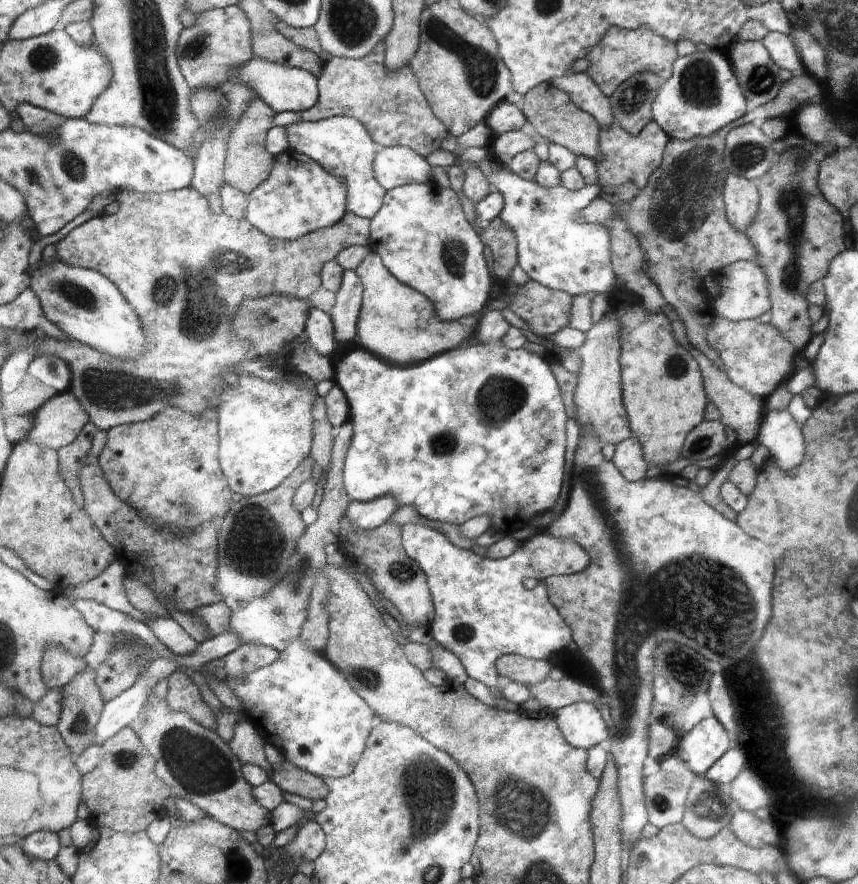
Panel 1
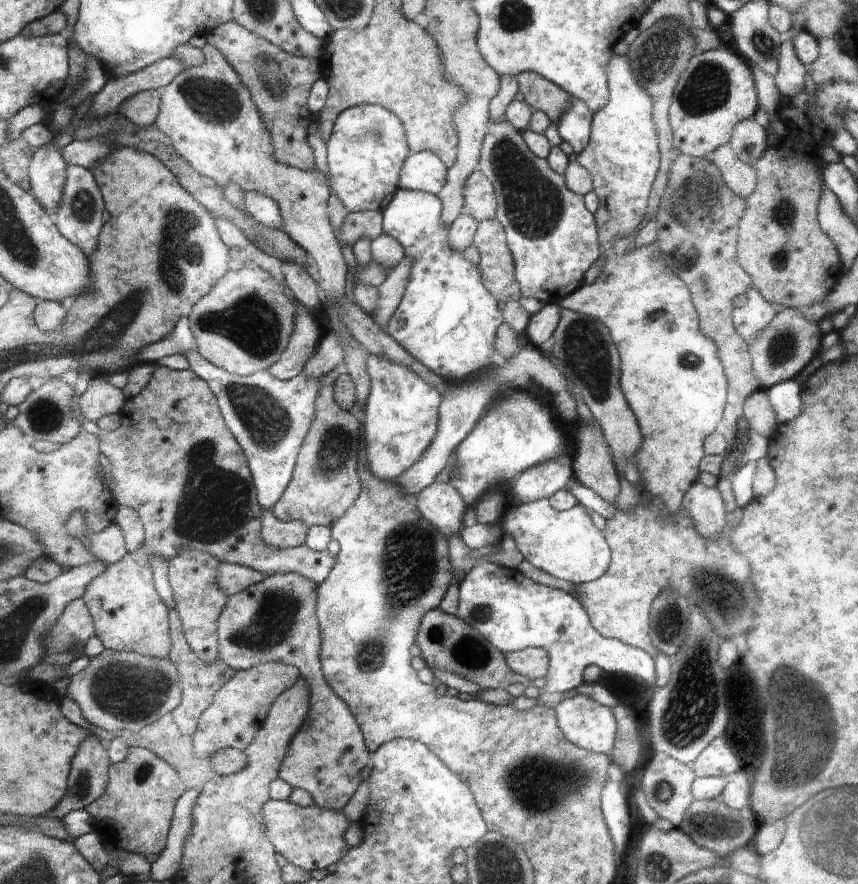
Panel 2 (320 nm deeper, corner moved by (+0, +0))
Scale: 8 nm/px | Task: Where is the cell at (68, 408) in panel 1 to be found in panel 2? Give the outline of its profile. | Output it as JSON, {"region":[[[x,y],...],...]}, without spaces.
{"region":[[[98,374],[90,381],[81,398],[83,415],[98,422],[104,415],[119,413],[125,406],[126,397],[107,378],[110,374]]]}

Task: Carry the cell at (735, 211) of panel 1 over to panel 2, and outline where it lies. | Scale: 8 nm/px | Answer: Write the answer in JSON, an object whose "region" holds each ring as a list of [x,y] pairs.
{"region":[[[729,143],[705,156],[720,169],[725,183],[738,197],[746,198],[757,188],[757,171],[751,164],[740,160]]]}

